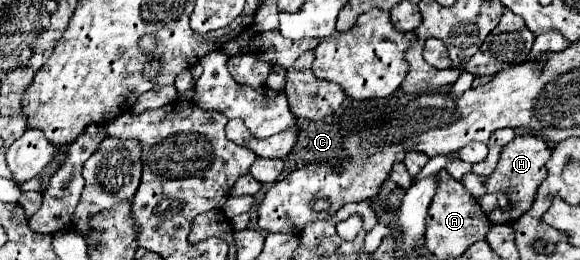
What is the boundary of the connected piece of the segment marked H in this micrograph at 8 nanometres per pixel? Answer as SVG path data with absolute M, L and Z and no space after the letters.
M521 136L521 138L515 138L513 142L509 142L503 152L501 152L501 158L499 158L499 164L495 168L495 172L489 176L489 178L483 178L483 176L477 176L473 172L465 174L461 178L461 184L469 190L469 194L473 198L481 198L483 194L489 194L489 192L503 192L507 194L509 198L509 208L503 210L503 208L495 208L493 212L489 212L489 220L493 224L511 224L515 220L519 220L523 216L525 210L529 210L533 206L533 200L535 200L535 194L537 194L537 188L539 184L543 182L543 178L547 176L547 170L545 170L545 162L549 160L551 156L551 148L541 140L541 138L535 138L535 136Z

